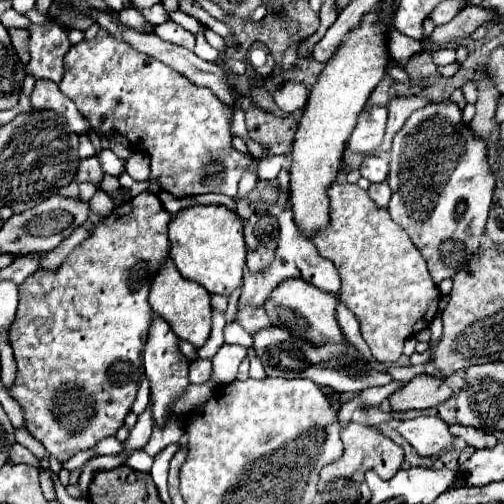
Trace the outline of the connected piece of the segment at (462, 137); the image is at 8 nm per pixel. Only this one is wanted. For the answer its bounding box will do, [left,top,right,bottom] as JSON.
[388,100,496,284]

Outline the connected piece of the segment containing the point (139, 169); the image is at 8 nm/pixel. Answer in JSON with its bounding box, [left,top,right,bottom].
[126,150,150,180]

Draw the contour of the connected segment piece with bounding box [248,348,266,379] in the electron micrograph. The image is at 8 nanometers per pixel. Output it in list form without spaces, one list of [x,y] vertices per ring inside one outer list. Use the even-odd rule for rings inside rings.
[[[248,348],[248,358],[251,360],[251,371],[254,372],[249,376],[254,379],[264,379],[266,377],[264,367],[253,348]]]

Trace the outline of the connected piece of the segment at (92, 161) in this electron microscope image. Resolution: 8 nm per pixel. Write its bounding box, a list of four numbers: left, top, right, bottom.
[76,156,104,186]

